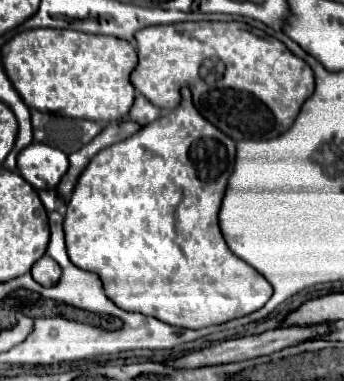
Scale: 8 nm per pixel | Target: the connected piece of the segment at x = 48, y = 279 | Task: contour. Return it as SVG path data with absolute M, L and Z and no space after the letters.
M43 256L43 258L33 266L31 276L33 276L39 284L43 284L43 286L53 286L53 284L59 282L59 278L61 278L61 268L59 268L59 264L57 264L53 258Z

